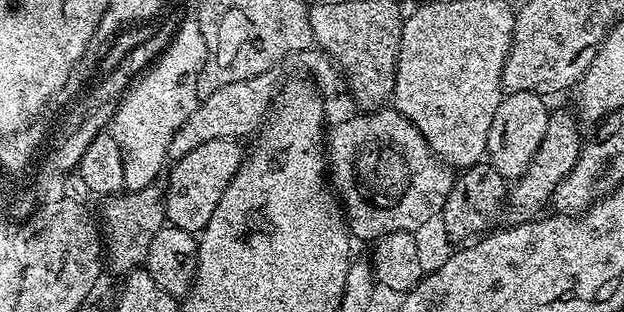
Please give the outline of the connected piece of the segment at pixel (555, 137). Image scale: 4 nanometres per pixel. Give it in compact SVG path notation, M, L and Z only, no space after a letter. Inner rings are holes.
M550 110L547 133L543 133L543 145L539 145L531 165L527 165L527 169L516 179L508 192L508 206L522 211L525 214L522 216L533 217L544 212L541 210L550 206L559 181L563 181L563 177L567 177L567 173L575 169L575 161L579 161L583 138L581 139L581 131L577 128L578 116L572 110L569 111Z

